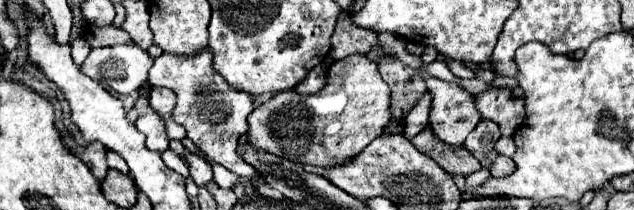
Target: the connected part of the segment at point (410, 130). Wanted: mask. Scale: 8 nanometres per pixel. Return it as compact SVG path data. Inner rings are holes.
M429 94L421 96L415 104L415 108L405 118L405 138L411 140L415 134L419 134L429 124Z

